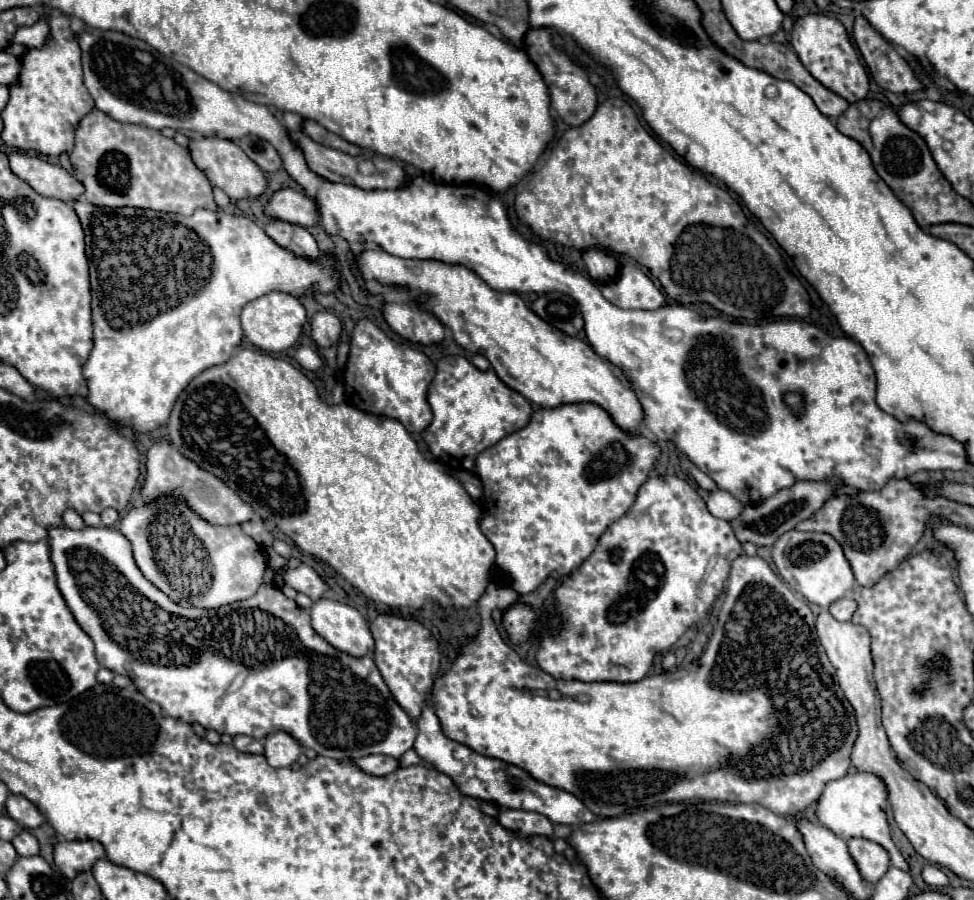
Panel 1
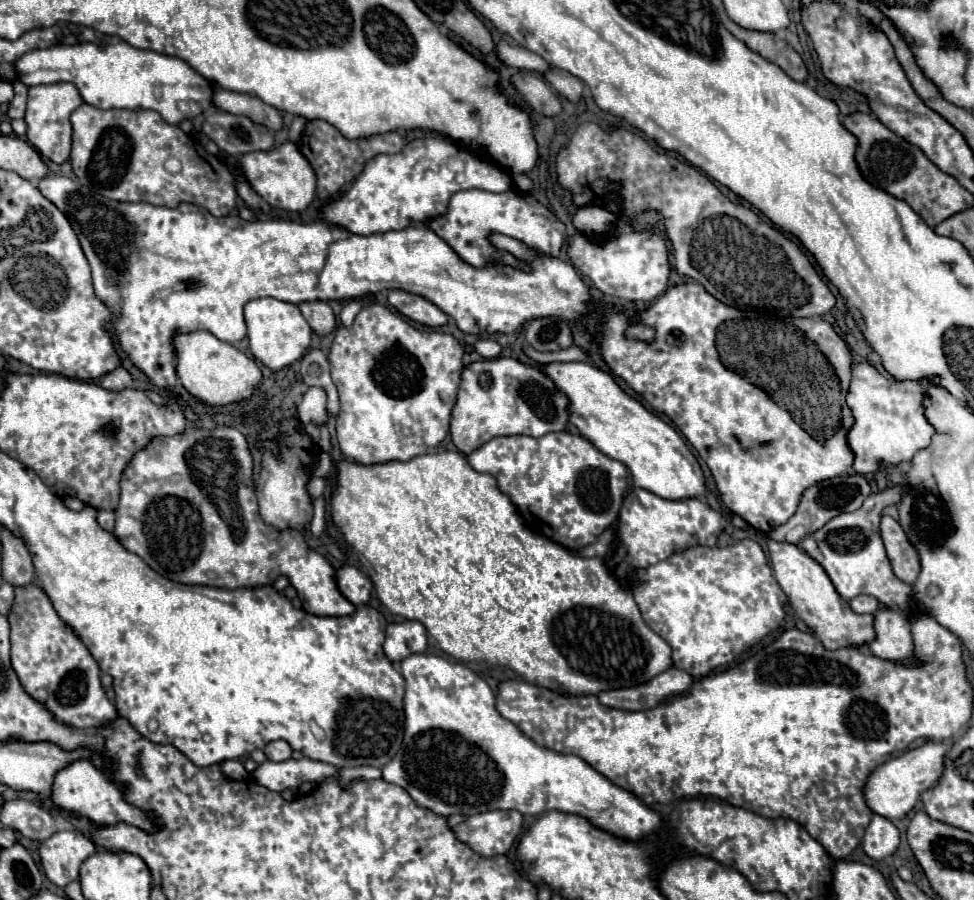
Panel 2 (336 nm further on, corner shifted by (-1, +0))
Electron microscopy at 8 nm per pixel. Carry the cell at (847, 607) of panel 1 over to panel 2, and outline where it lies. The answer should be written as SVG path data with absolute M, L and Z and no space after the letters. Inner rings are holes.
M858 595L858 597L850 599L850 607L856 613L876 613L880 607L880 601L870 595Z

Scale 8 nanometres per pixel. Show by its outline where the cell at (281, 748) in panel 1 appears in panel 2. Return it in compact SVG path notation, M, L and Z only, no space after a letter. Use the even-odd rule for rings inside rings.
M272 741L264 747L264 755L270 761L288 761L292 755L292 747L286 741Z

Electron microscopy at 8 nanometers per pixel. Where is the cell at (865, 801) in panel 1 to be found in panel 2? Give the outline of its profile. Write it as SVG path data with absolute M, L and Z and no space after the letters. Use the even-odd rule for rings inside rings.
M926 741L922 747L910 749L902 753L900 757L894 757L892 761L880 765L866 783L864 793L866 793L868 807L874 813L884 815L888 819L906 817L914 809L920 795L932 789L940 781L944 773L944 759L946 759L948 749L950 749L950 741Z

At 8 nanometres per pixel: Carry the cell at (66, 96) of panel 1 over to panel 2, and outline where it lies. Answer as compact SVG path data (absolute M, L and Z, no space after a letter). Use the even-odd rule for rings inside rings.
M48 85L46 89L30 87L28 91L28 109L26 109L26 123L28 133L26 139L30 145L38 149L40 155L50 159L52 163L64 163L70 157L72 147L72 125L70 113L82 105L80 93L74 85Z

